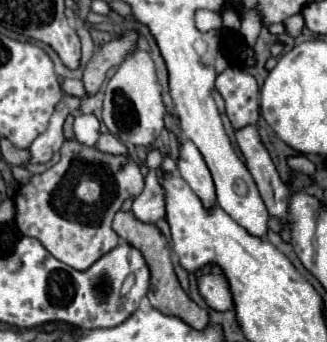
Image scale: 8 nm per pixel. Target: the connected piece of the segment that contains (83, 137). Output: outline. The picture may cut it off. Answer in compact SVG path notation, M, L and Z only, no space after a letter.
M79 114L79 116L75 116L73 130L75 130L75 138L83 146L95 146L97 138L99 138L99 120L95 116Z

